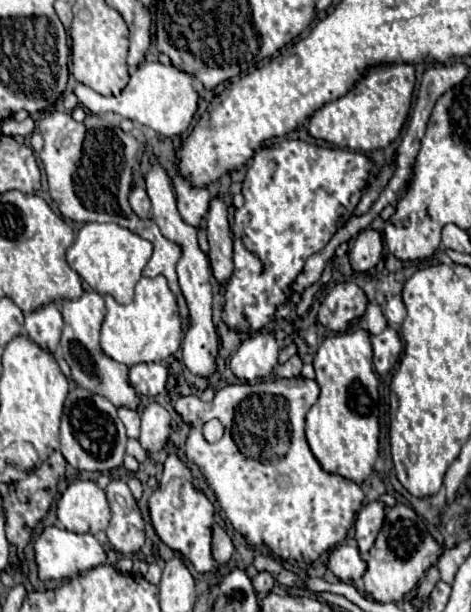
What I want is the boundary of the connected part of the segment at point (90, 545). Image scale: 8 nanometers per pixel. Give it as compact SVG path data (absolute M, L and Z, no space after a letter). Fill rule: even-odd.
M47 527L41 537L35 541L35 563L39 569L39 579L53 579L53 581L61 581L65 577L73 577L77 573L89 571L97 565L103 565L107 561L107 553L101 547L101 543L85 533L85 535L77 535L71 533L67 529L57 529L57 527Z

